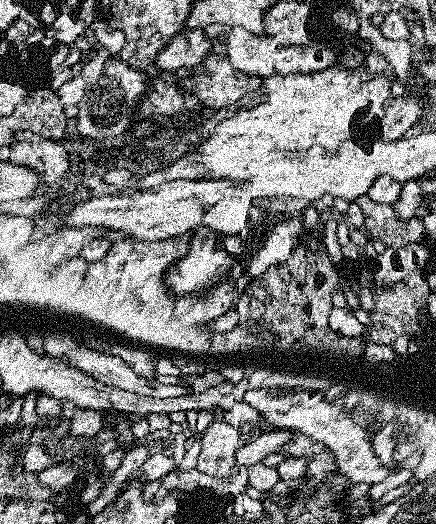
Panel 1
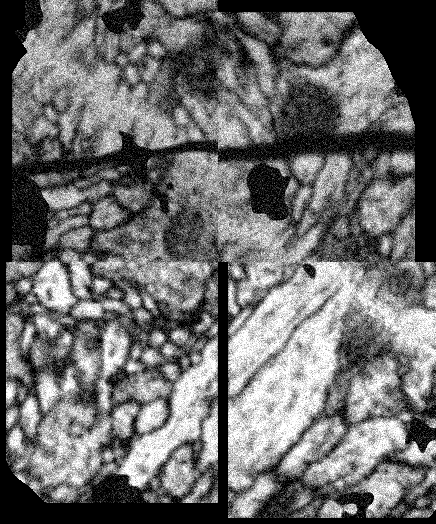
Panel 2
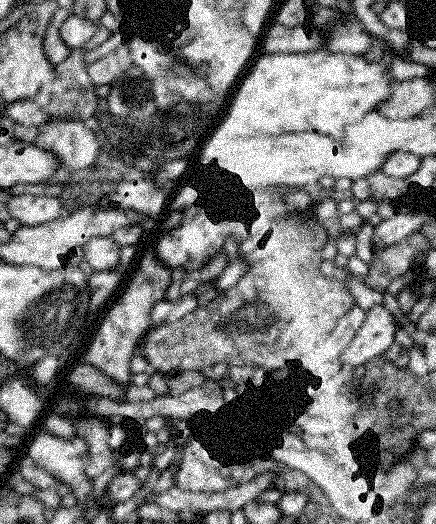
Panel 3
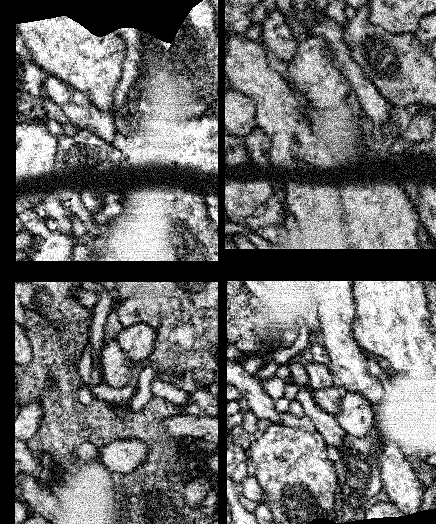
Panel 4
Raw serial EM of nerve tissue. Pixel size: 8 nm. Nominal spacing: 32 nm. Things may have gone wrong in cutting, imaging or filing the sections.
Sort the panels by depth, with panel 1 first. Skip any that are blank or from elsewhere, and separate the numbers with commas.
1, 3, 2, 4

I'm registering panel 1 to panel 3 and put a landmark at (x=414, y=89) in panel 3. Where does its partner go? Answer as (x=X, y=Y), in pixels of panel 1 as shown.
(x=404, y=107)

